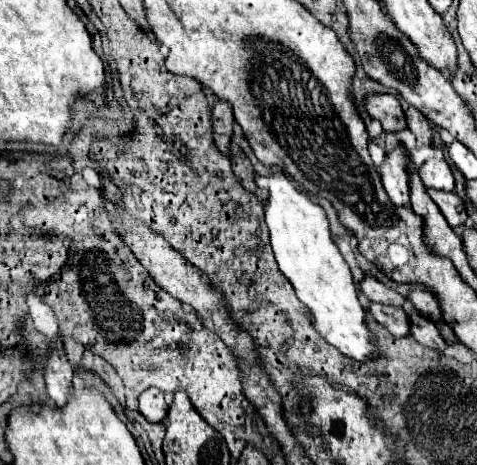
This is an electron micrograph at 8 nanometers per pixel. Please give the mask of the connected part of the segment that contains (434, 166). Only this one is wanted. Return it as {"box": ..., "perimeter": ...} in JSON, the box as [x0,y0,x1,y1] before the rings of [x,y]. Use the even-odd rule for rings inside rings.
{"box":[419,160,455,192],"perimeter":[[[429,160],[419,168],[419,176],[425,184],[425,188],[433,188],[433,190],[445,190],[445,192],[453,192],[455,190],[455,178],[453,172],[449,168],[449,164],[445,160]]]}

